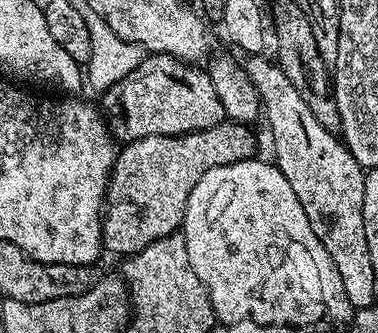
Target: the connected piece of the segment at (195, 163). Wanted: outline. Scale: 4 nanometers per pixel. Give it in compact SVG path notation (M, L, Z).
M225 119L209 129L183 133L177 137L150 135L127 142L116 154L112 177L108 181L108 196L104 202L102 218L104 249L119 255L131 255L177 232L183 226L186 203L190 199L190 191L194 191L194 183L198 183L198 179L202 179L202 175L214 167L247 161L255 154L252 152L256 149L256 137L252 131L247 125Z

